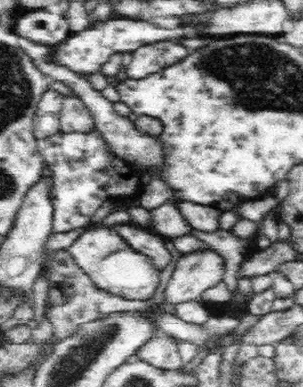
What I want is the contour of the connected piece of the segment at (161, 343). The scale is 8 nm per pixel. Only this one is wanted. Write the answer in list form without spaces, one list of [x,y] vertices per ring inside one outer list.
[[[156,334],[140,345],[134,360],[143,361],[162,370],[176,370],[183,366],[178,342],[174,337]]]

